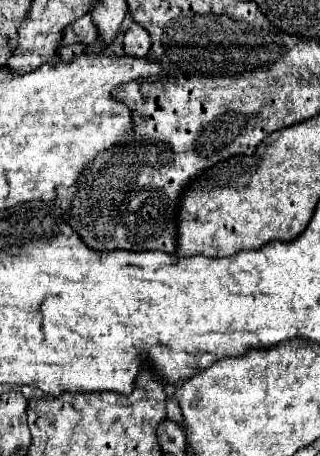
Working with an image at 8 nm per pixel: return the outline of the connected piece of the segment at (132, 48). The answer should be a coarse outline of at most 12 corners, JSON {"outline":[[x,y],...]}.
{"outline":[[132,23],[124,35],[124,53],[144,57],[148,33]]}

